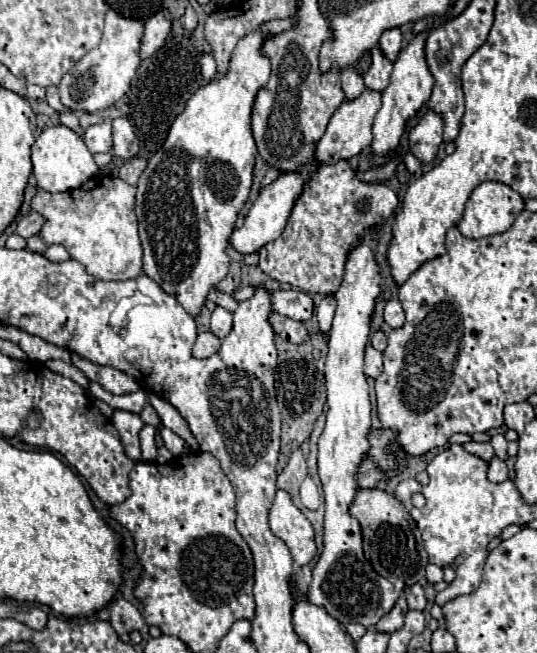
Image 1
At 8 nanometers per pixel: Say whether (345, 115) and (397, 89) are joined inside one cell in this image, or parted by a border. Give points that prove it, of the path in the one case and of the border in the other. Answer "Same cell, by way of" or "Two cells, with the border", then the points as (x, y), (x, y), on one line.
Two cells, with the border (370, 150), (373, 140), (372, 130), (374, 120), (376, 114), (378, 114), (380, 108), (382, 107), (381, 93)

